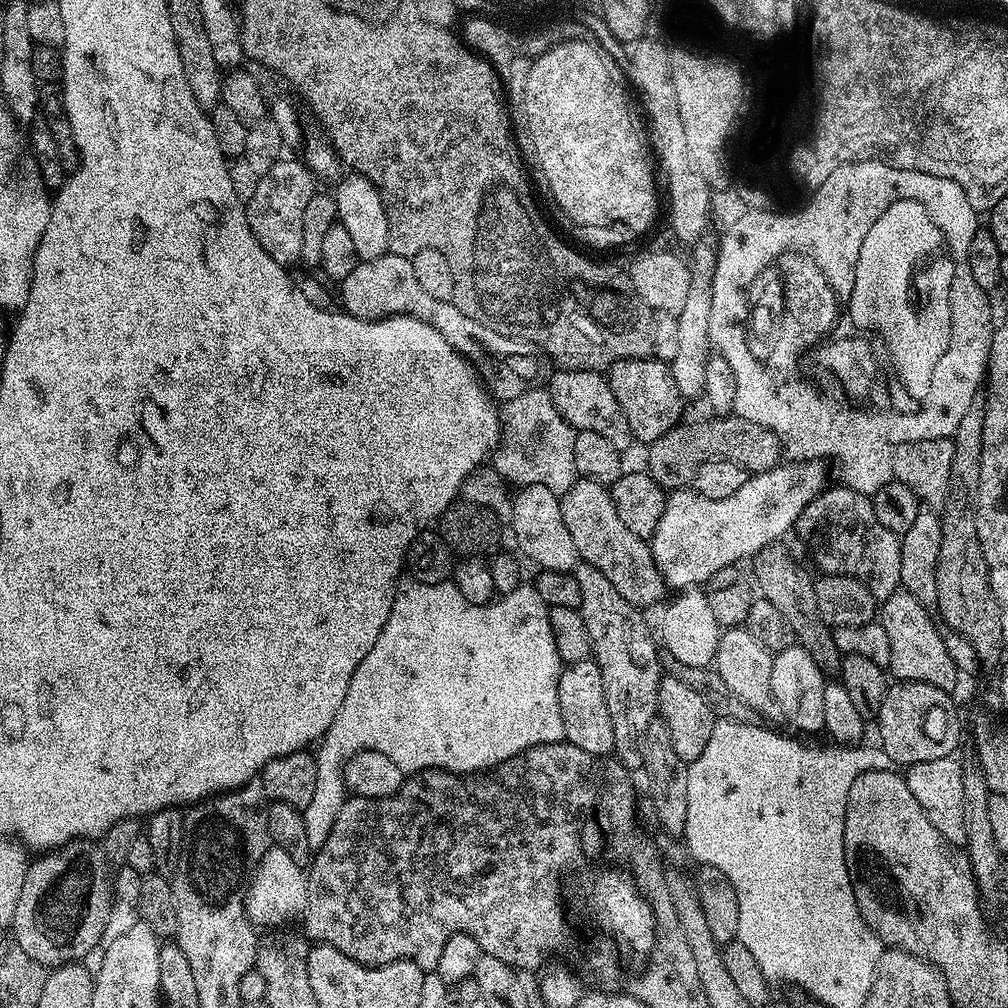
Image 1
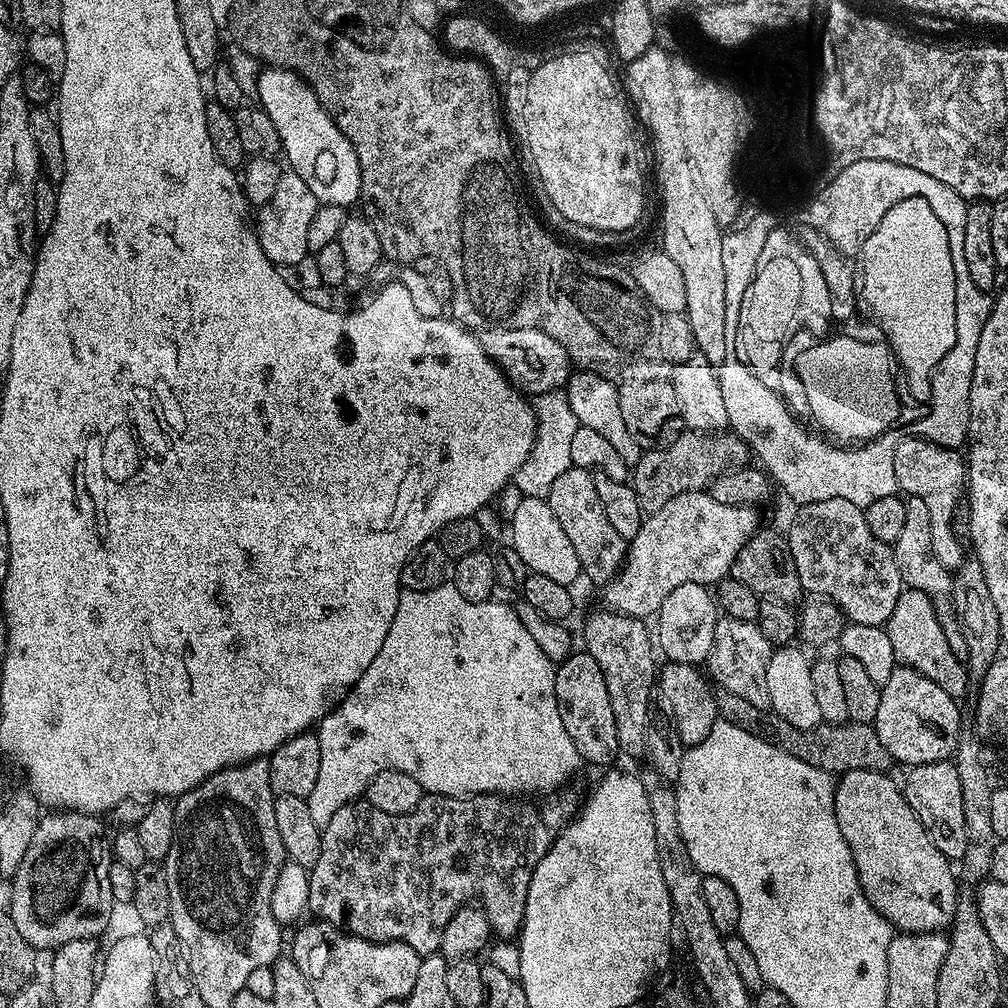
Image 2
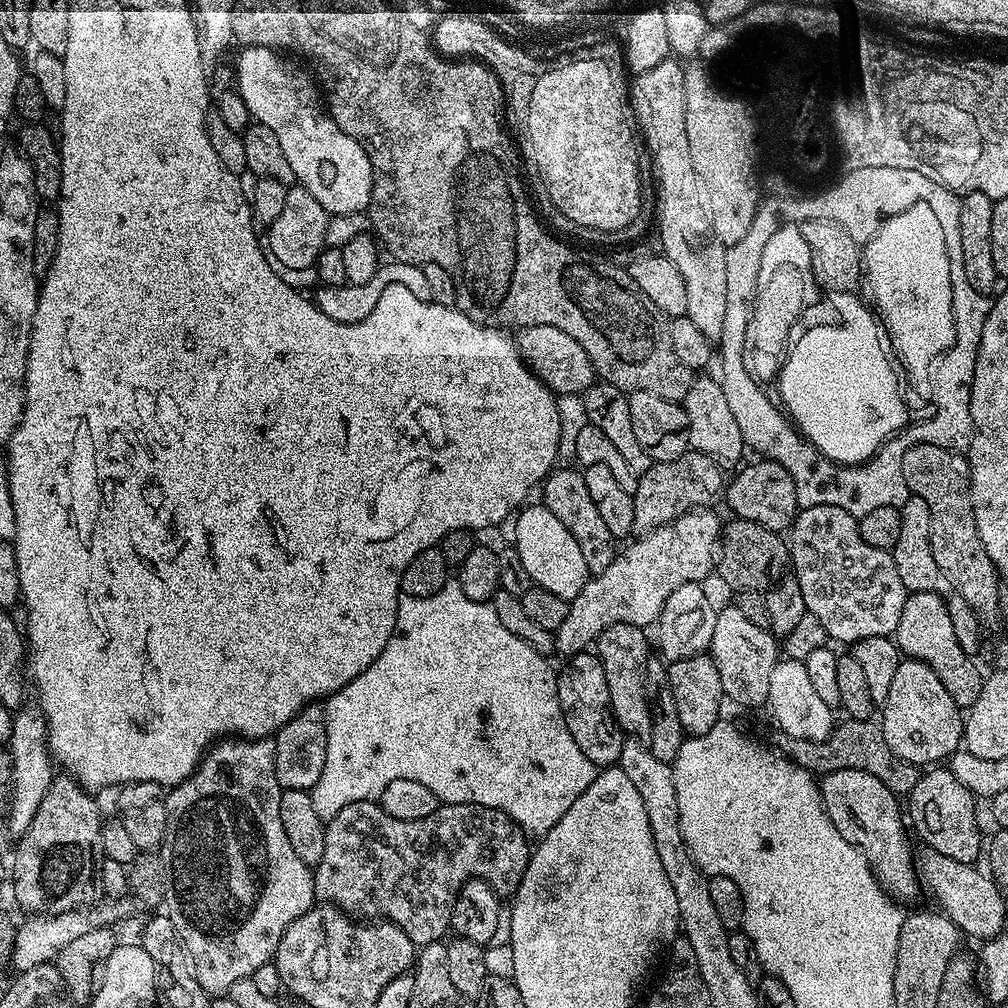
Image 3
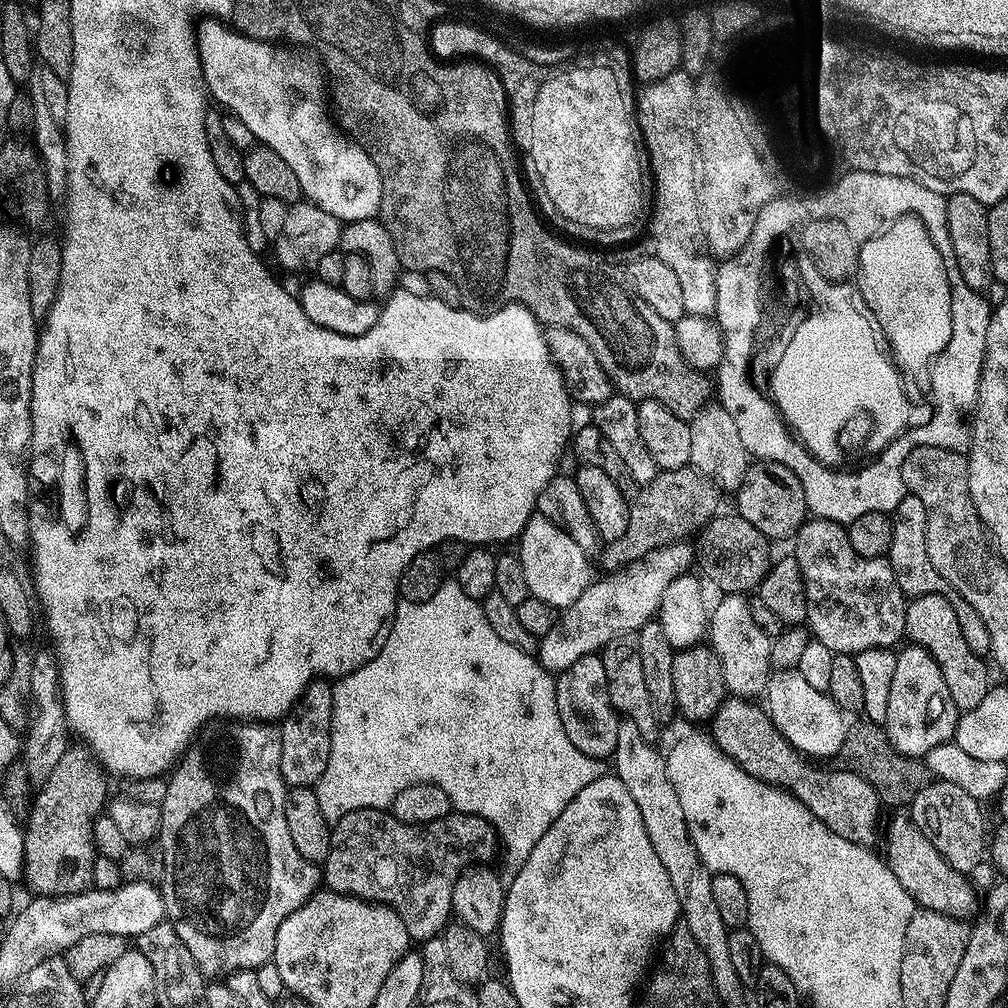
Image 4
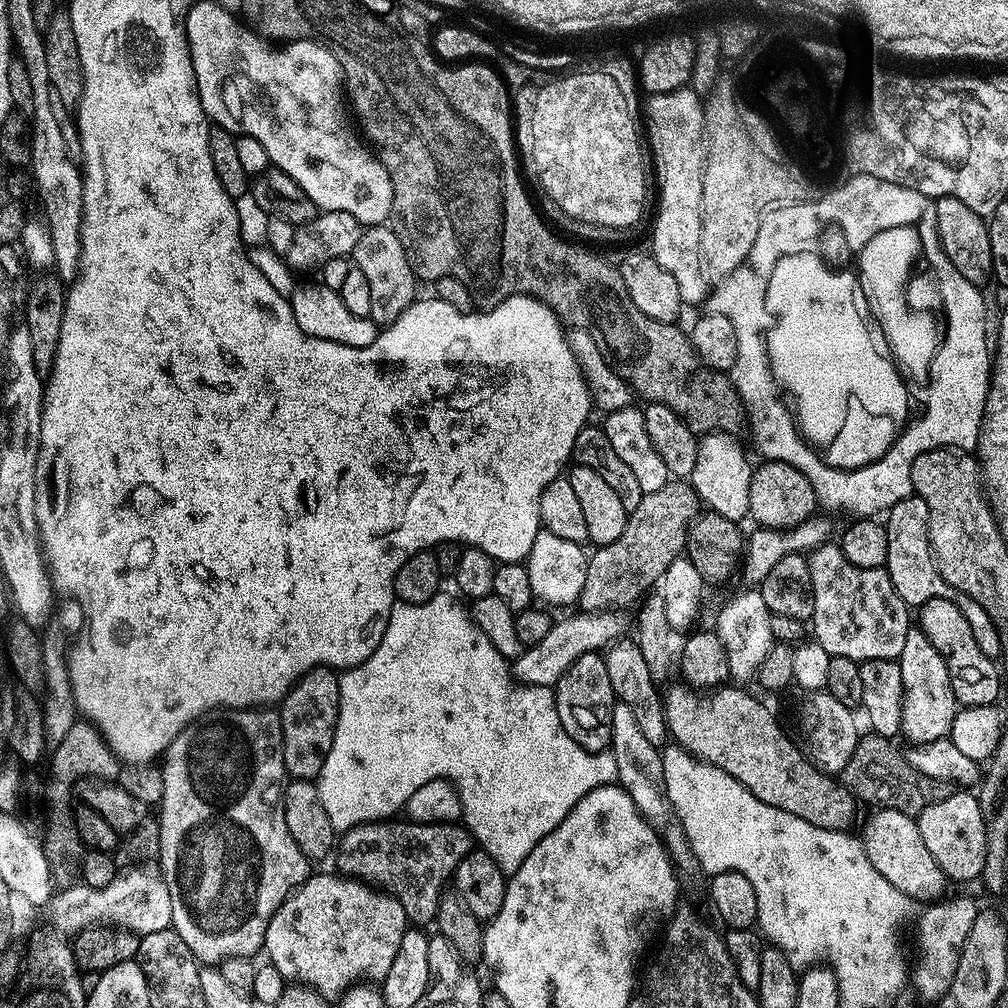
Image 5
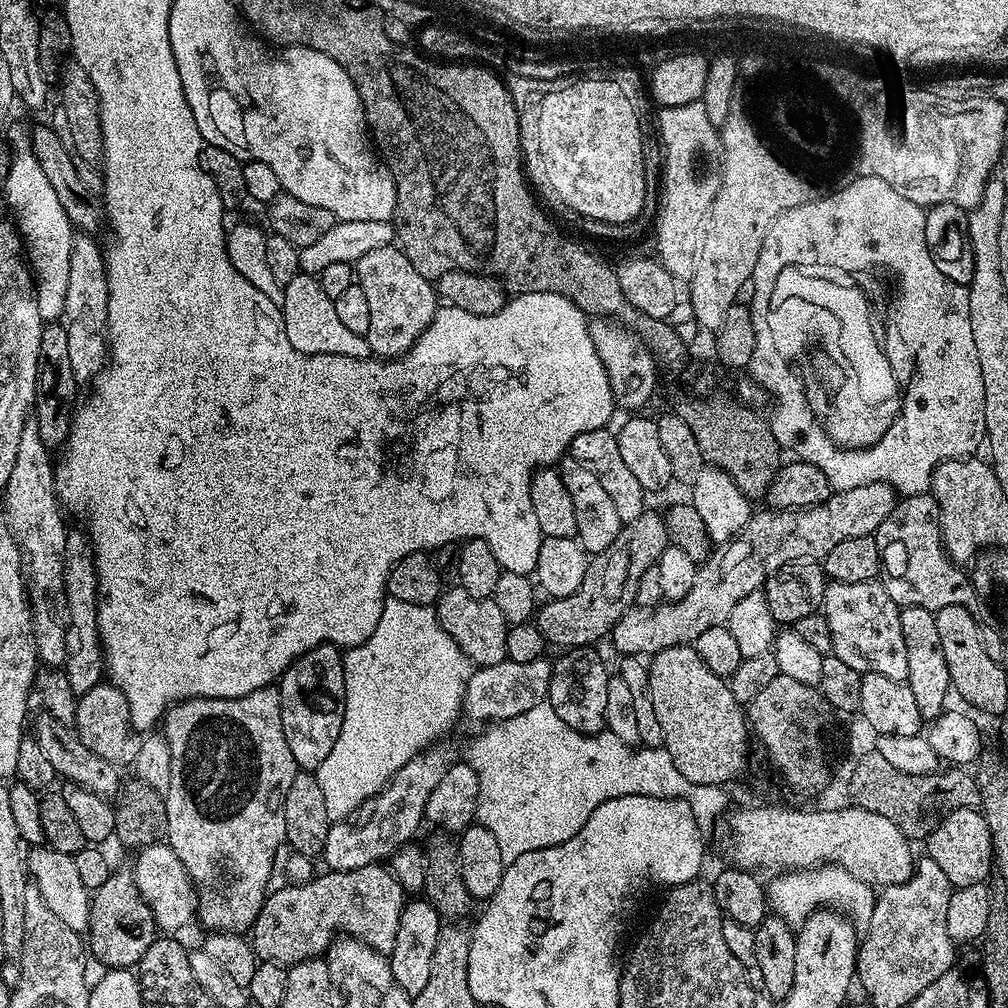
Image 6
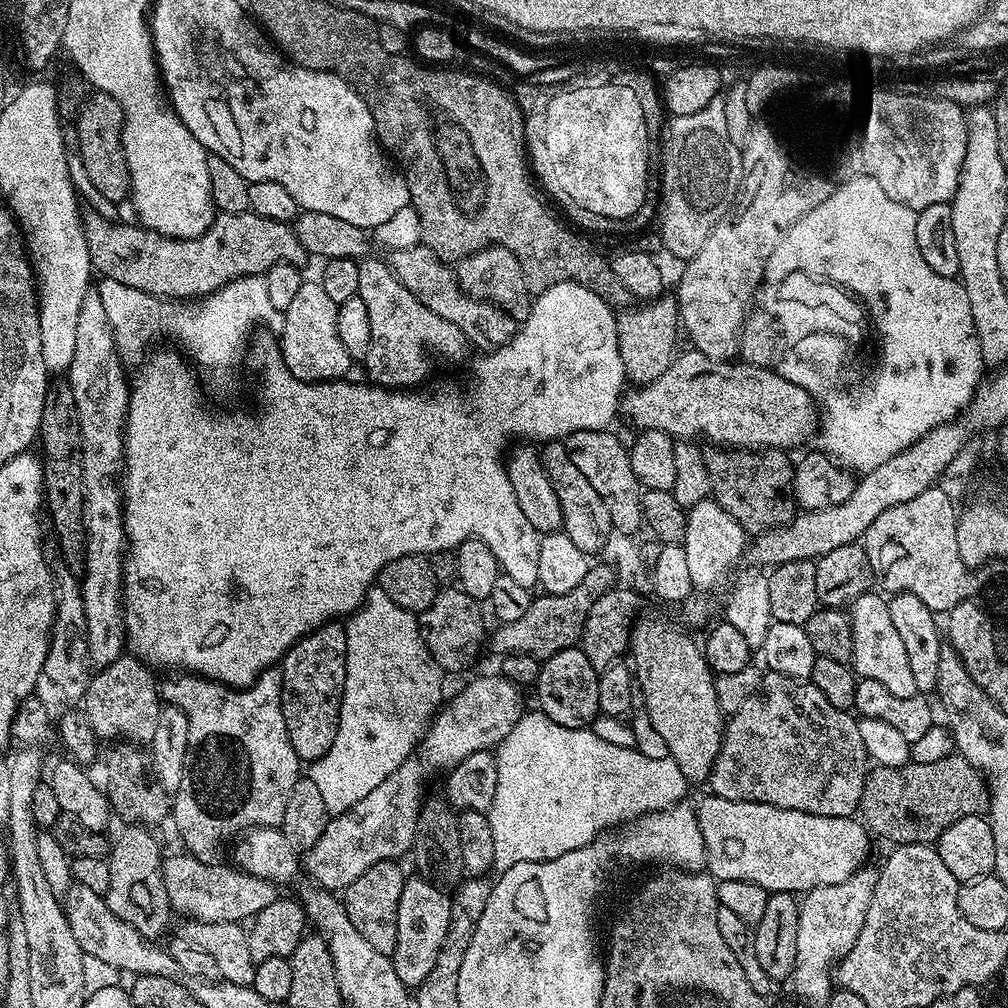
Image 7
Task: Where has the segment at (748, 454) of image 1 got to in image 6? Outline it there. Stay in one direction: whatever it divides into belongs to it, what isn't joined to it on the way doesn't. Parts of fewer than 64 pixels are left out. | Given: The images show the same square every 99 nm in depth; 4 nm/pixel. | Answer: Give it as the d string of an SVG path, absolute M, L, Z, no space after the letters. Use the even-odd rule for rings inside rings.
M645 510L638 518L634 518L634 522L623 525L618 538L614 538L614 542L610 542L610 546L606 546L606 550L595 553L589 559L588 569L582 578L582 586L578 586L578 590L574 590L574 594L558 596L549 599L547 601L549 604L541 603L539 605L534 616L534 623L540 629L540 633L544 635L545 641L549 645L557 644L560 650L571 650L595 645L597 643L595 640L600 640L603 636L605 639L622 614L633 607L642 574L646 574L648 568L656 567L657 560L667 547L669 547L668 535L664 517L659 511Z

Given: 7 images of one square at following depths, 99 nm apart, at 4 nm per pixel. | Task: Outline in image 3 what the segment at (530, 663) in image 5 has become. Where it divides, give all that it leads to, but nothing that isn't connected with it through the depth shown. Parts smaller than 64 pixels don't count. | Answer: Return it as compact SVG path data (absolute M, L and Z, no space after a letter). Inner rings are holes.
M701 506L698 508L691 508L688 512L684 512L677 518L673 520L671 524L663 524L661 528L656 528L652 532L643 533L639 538L640 540L633 539L628 549L621 551L613 560L610 562L610 566L604 571L602 574L598 574L597 576L592 576L589 579L588 583L584 585L584 588L581 592L576 595L575 598L570 601L568 605L568 613L566 614L566 622L562 622L562 626L557 628L554 635L556 637L556 652L562 654L575 654L578 652L585 651L593 642L599 638L602 634L602 630L606 630L610 626L614 626L615 624L638 624L641 626L649 626L648 624L655 625L660 618L660 611L662 610L662 606L666 602L666 598L670 598L670 594L674 594L674 590L678 590L678 586L682 586L683 584L695 584L697 582L704 582L704 579L707 578L708 575L713 575L714 565L718 560L718 545L722 540L722 520L719 520L718 517L712 513L713 509L708 506Z

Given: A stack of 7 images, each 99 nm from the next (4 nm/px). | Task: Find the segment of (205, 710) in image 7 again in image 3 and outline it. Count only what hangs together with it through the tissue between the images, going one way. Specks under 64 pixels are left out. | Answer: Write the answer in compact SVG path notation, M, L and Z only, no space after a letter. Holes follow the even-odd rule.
M232 738L227 742L217 743L205 755L200 767L167 793L168 833L164 836L162 845L162 852L166 857L168 868L166 914L174 922L174 930L178 930L180 940L186 946L189 956L192 957L192 965L196 971L198 982L209 997L223 997L230 990L230 986L234 986L234 982L251 978L254 970L258 970L258 966L269 963L275 957L286 930L299 916L306 914L317 903L313 869L304 864L302 858L298 858L298 854L294 854L294 846L290 846L290 838L286 838L286 830L282 830L281 791L281 786L276 781L275 743L268 738L262 740Z

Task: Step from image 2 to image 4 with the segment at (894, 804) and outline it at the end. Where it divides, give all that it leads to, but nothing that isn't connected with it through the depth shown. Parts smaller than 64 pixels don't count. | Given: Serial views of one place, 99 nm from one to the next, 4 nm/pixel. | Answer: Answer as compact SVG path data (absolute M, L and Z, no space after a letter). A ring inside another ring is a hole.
M728 698L720 705L715 716L710 720L712 726L711 739L719 746L721 751L733 760L746 774L760 780L763 784L769 784L775 789L793 795L800 801L818 822L822 822L831 832L846 838L855 844L865 846L875 845L876 840L876 819L880 816L882 805L876 791L870 786L870 782L863 780L858 774L847 770L831 772L828 768L815 768L811 759L805 758L798 749L793 746L784 735L776 729L774 722L769 718L767 711L760 708L759 703L753 702L748 698Z

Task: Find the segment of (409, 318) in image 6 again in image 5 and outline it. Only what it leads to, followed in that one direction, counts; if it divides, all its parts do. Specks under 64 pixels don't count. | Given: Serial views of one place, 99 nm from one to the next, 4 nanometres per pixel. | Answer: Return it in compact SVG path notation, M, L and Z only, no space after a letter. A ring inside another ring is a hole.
M387 223L373 224L361 231L358 246L351 254L354 267L366 274L366 283L370 285L370 317L377 326L389 326L412 304L416 303L418 281L410 266L410 258L406 258L406 250L402 250L402 242L398 234Z

